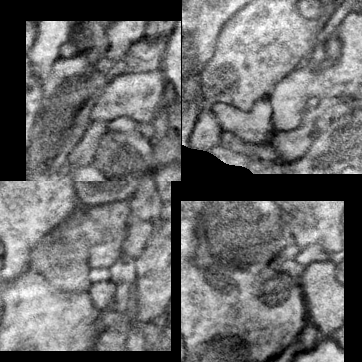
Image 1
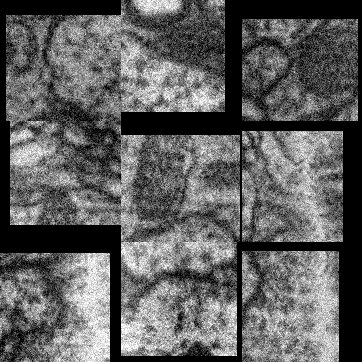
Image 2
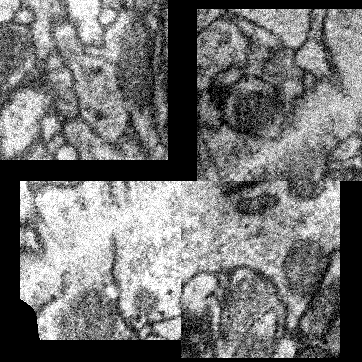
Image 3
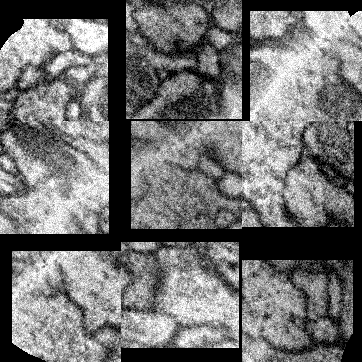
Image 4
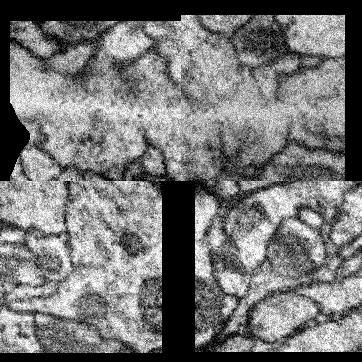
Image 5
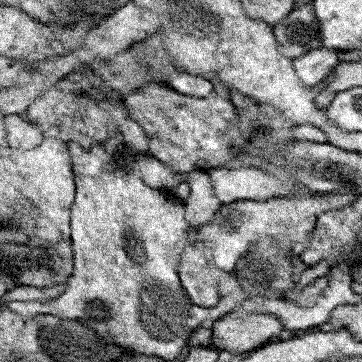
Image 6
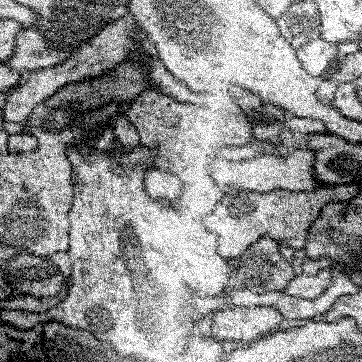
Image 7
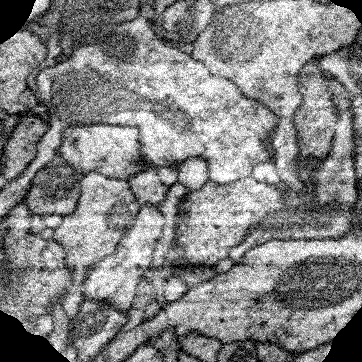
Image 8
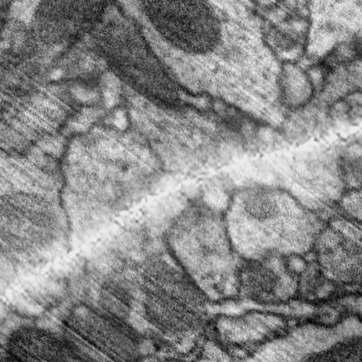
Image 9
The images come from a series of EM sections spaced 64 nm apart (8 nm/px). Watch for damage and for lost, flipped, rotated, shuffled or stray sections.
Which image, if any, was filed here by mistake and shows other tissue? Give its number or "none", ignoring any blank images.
2

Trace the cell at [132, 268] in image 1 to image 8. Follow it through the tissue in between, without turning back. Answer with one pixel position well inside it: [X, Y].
[210, 221]

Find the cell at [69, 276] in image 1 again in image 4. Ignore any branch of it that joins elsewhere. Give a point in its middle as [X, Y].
[143, 269]

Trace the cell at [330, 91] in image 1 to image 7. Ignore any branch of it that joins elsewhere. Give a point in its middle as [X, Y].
[121, 292]

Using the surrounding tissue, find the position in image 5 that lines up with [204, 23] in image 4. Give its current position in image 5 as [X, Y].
[255, 329]

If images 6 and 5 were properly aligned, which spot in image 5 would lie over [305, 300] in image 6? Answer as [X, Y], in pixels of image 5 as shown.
[338, 282]

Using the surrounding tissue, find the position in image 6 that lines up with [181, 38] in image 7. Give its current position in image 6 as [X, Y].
[183, 29]

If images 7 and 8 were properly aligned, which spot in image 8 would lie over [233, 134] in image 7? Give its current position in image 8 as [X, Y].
[183, 245]

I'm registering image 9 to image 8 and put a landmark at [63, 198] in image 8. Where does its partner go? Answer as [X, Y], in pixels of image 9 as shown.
[271, 265]

